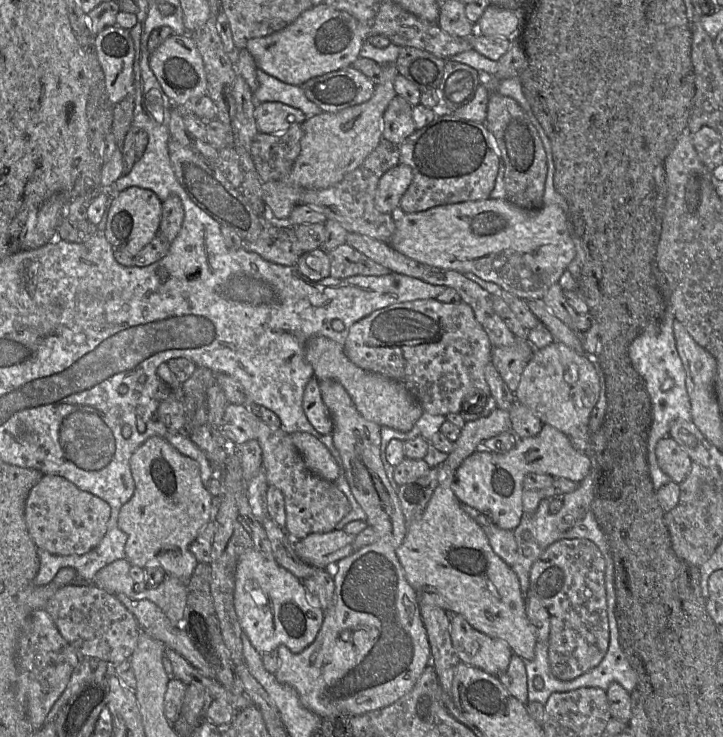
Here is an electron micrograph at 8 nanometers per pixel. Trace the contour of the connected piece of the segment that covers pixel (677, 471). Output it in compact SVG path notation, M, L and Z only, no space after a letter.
M670 436L657 442L655 455L661 470L677 484L680 484L691 470L691 458Z

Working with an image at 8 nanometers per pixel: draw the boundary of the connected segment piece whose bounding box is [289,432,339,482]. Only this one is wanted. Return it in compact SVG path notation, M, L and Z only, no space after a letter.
M294 432L289 436L310 472L329 482L337 480L339 467L319 439L306 432Z

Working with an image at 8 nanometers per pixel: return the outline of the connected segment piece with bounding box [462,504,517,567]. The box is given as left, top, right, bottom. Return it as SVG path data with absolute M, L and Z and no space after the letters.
M462 504L462 509L482 528L493 551L510 567L517 560L517 544L514 533L498 527L487 515Z

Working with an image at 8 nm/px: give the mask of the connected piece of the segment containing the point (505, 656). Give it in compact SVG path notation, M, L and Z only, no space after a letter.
M459 614L450 618L450 636L460 662L495 676L507 670L514 654L503 640L476 630Z

